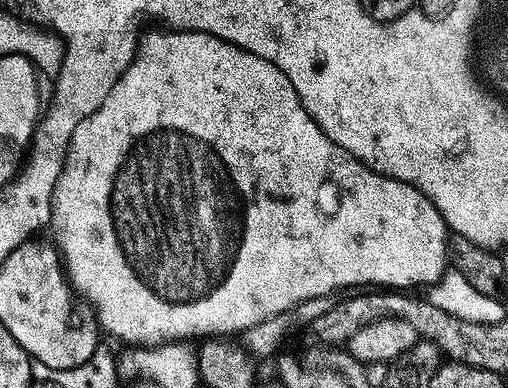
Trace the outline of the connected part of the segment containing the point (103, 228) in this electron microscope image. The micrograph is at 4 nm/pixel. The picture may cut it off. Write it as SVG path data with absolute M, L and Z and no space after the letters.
M190 31L163 32L167 33L151 33L148 37L146 34L140 40L135 60L117 79L117 83L113 83L113 91L109 91L109 95L105 95L105 103L101 103L101 107L97 107L97 111L93 111L93 115L89 115L85 119L81 119L81 123L77 123L77 127L69 139L67 158L63 161L63 170L53 187L49 229L50 232L55 232L54 248L61 258L61 265L65 270L65 277L71 289L78 296L80 293L84 297L80 298L94 313L95 320L99 322L100 330L106 336L108 333L111 337L120 337L121 340L127 341L123 343L131 347L154 347L156 345L183 343L191 339L187 337L223 339L226 333L243 335L246 334L249 327L257 327L257 323L265 323L265 319L273 319L282 313L290 313L301 303L305 303L305 299L317 299L317 295L329 295L330 293L338 294L339 289L347 289L350 285L359 285L355 287L386 287L391 291L407 291L412 288L410 285L430 287L443 276L449 265L447 252L449 230L447 224L441 219L437 207L433 207L431 200L425 195L421 195L421 191L417 191L417 187L375 173L365 163L361 163L353 155L349 155L349 151L345 151L345 147L337 147L337 143L333 143L333 139L329 139L329 135L325 135L325 131L321 131L321 127L317 127L317 123L311 118L309 111L305 111L293 83L289 83L289 79L285 75L285 71L281 71L281 67L269 63L269 59L261 59L261 55L253 55L249 51L245 51L240 45L231 45L228 41L222 41L217 35Z

